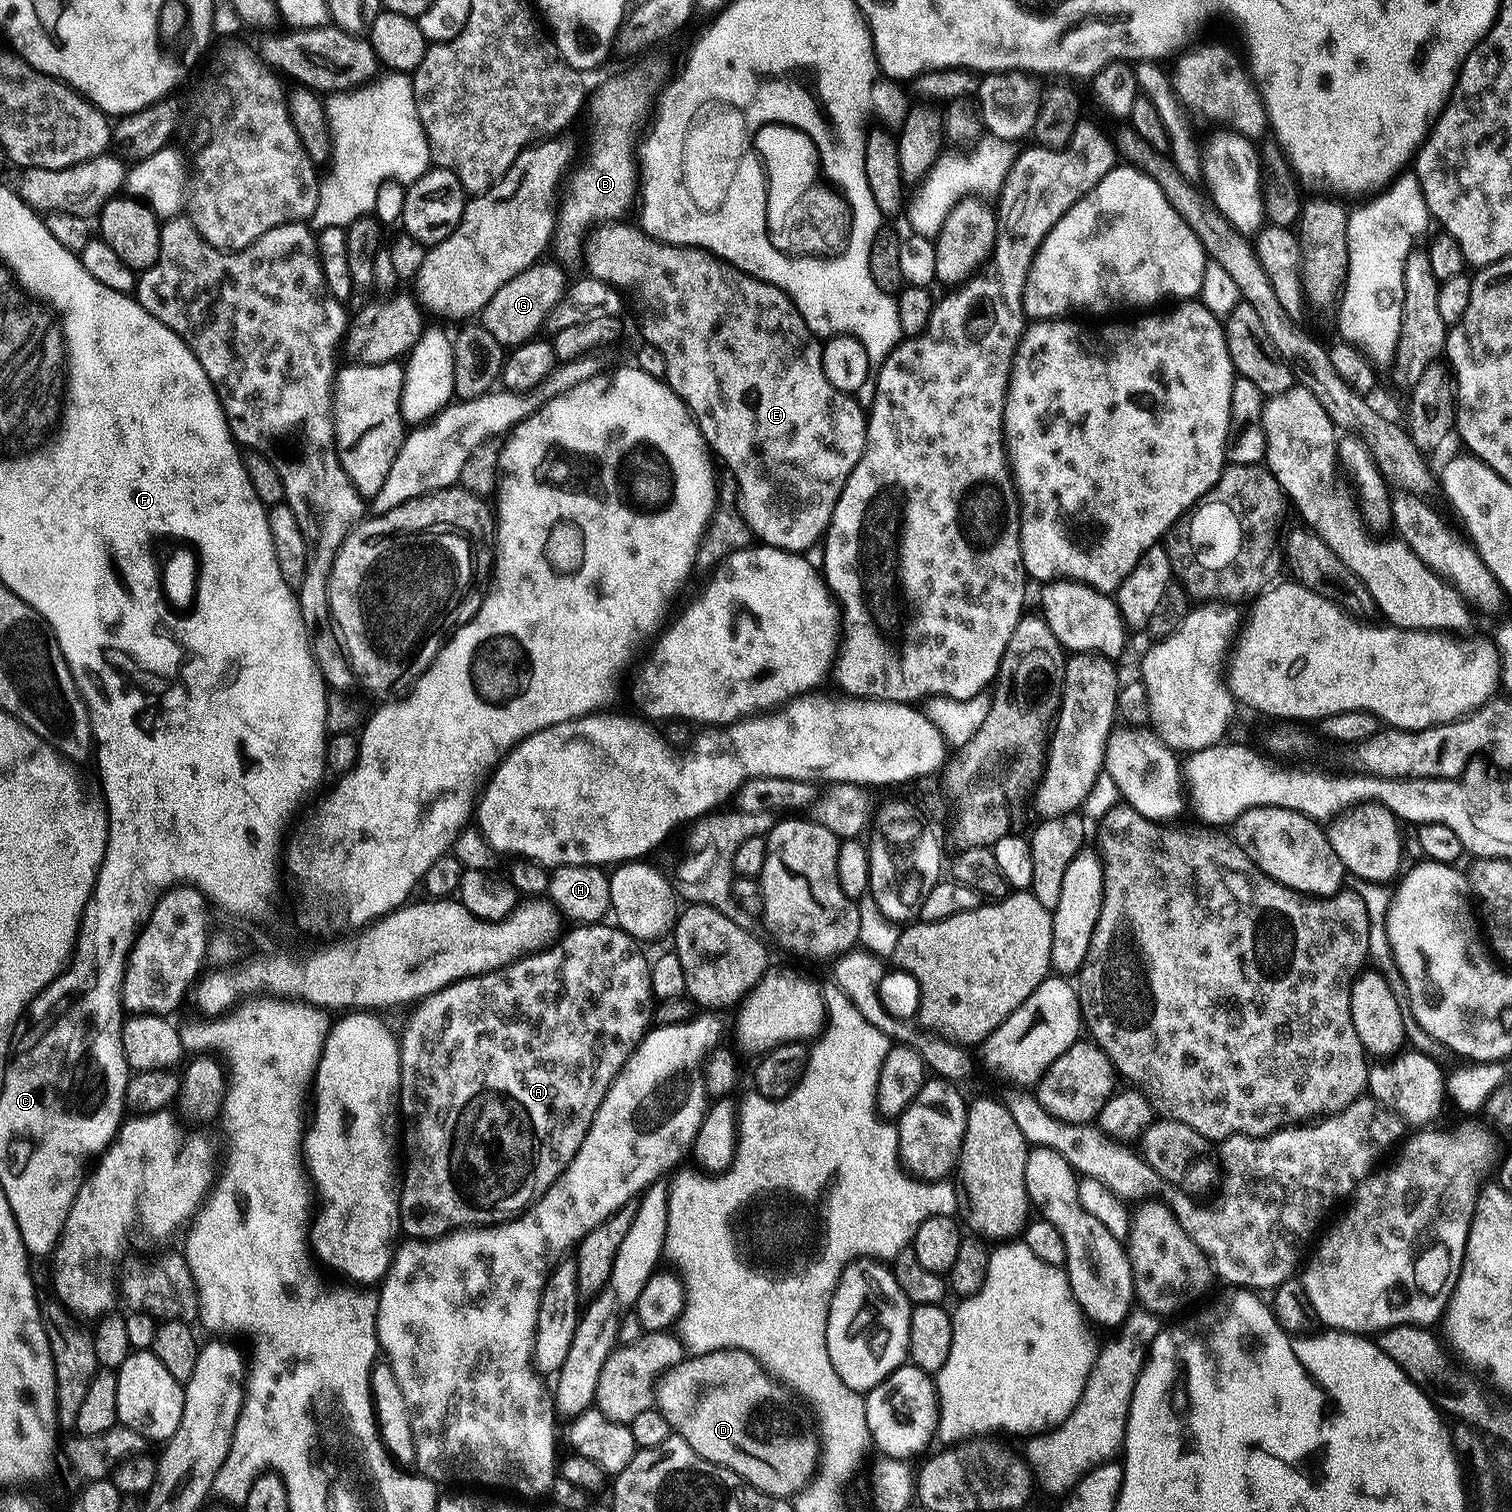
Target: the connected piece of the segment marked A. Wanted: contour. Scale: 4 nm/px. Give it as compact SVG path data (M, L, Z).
M597 922L573 927L573 932L565 931L559 942L543 950L525 954L493 972L447 984L415 1005L416 1013L409 1018L404 1028L404 1040L402 1036L399 1041L400 1110L406 1121L402 1132L406 1171L400 1190L400 1227L403 1235L408 1235L405 1237L420 1242L425 1239L424 1228L428 1232L436 1232L432 1234L444 1234L449 1230L495 1226L507 1222L519 1216L525 1208L531 1208L567 1171L598 1114L598 1106L602 1106L608 1088L644 1039L645 1032L649 1031L650 1017L654 1012L649 959L640 954L641 945L633 937L619 926L609 924Z

